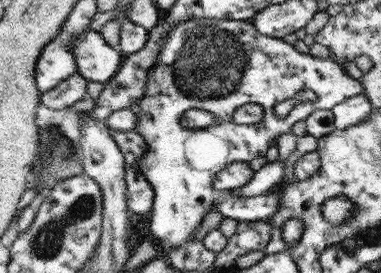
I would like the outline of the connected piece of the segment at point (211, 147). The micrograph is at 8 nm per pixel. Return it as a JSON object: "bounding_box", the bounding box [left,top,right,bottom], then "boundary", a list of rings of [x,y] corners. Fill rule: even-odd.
{"bounding_box":[135,19,365,256],"boundary":[[[190,19],[174,25],[162,40],[164,43],[159,46],[157,64],[147,69],[145,96],[135,107],[139,117],[135,132],[144,137],[148,147],[148,151],[138,161],[138,168],[151,183],[155,193],[153,207],[148,214],[149,229],[165,256],[182,243],[191,241],[202,218],[212,211],[213,201],[217,200],[217,191],[211,185],[216,173],[234,161],[250,162],[255,157],[265,156],[269,146],[281,134],[293,129],[299,121],[306,121],[317,110],[331,110],[334,105],[364,94],[365,87],[359,80],[349,77],[335,61],[301,55],[293,49],[293,45],[285,43],[281,38],[259,33],[258,28],[247,23],[247,20]],[[305,88],[315,93],[317,101],[297,103],[285,119],[275,116],[277,103],[294,98]],[[245,103],[262,105],[265,111],[262,121],[252,125],[233,123],[231,115]],[[190,109],[207,111],[219,121],[205,129],[188,130],[181,125],[181,117]]]}

